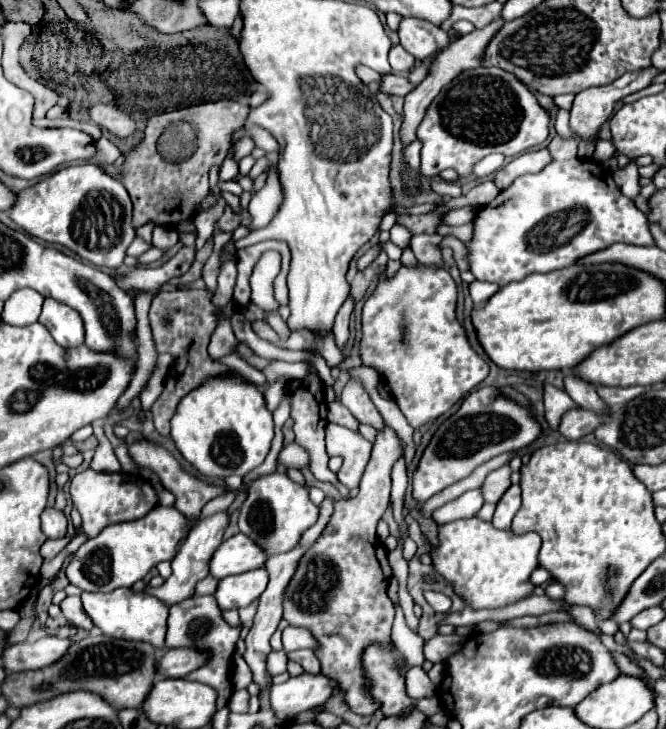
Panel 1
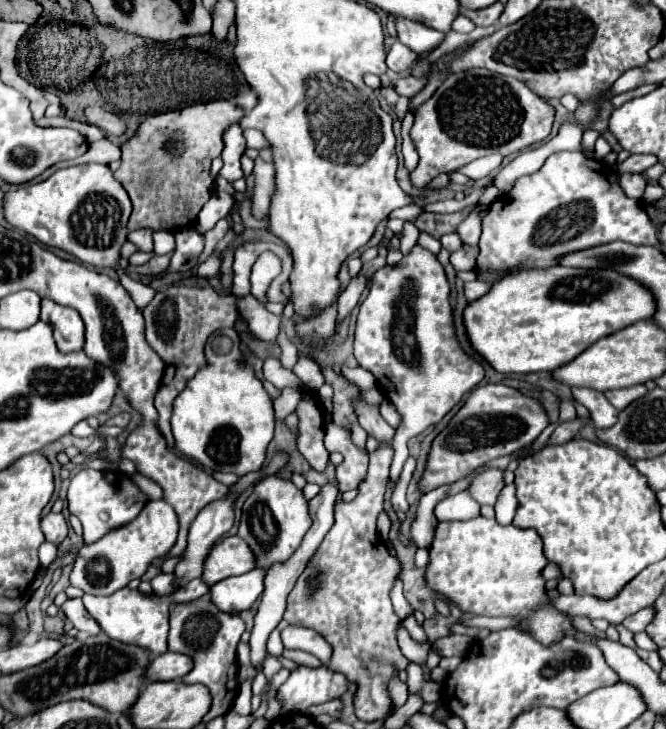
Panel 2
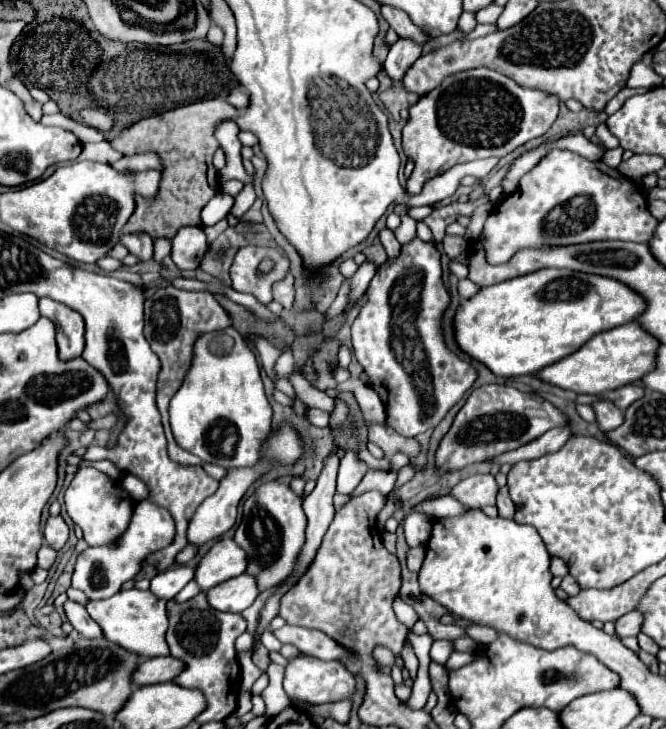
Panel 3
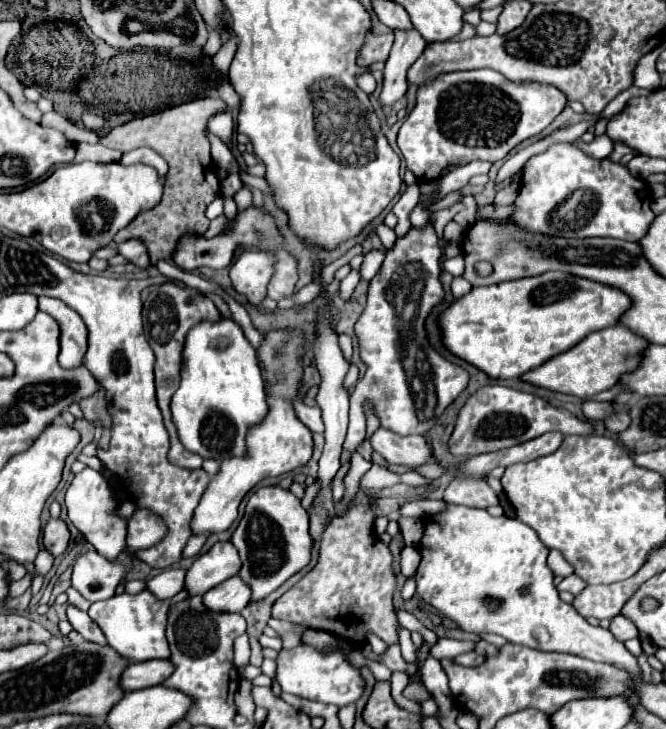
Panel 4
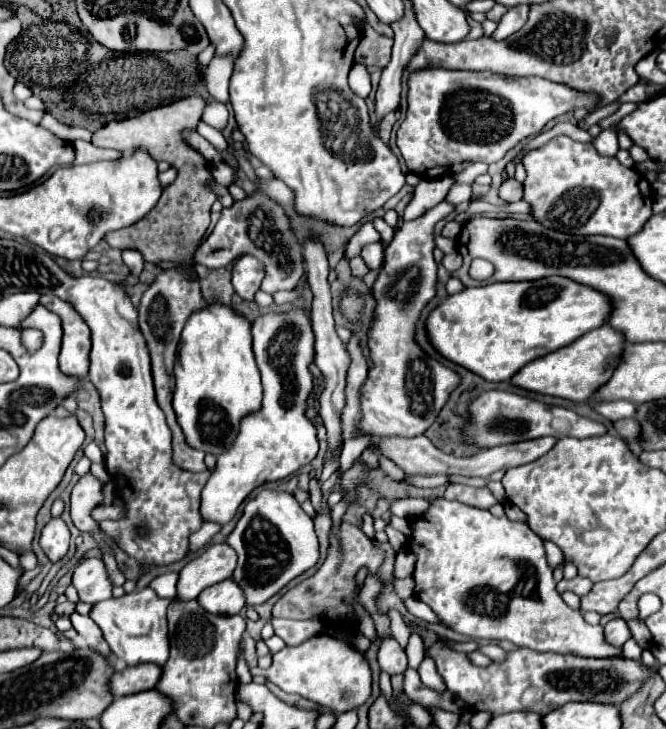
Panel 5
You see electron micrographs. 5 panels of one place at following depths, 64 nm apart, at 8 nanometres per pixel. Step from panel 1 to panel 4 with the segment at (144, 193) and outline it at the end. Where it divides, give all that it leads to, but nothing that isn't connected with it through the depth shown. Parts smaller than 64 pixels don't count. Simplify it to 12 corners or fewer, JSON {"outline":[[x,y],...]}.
{"outline":[[216,96],[134,118],[100,136],[148,146],[170,166],[158,206],[114,242],[138,238],[150,264],[202,236],[220,196],[206,122]]}

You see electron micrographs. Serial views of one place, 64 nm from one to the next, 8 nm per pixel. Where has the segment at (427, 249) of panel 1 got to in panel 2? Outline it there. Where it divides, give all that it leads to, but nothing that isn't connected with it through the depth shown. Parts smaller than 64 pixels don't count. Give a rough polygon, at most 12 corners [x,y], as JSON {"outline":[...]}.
{"outline":[[456,232],[445,234],[439,241],[450,253],[463,242]]}

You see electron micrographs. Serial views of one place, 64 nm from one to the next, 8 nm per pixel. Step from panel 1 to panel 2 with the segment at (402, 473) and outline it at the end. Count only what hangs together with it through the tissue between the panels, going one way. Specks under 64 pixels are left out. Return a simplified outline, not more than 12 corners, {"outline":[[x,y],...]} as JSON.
{"outline":[[416,244],[372,276],[354,356],[406,442],[484,378],[454,338],[450,286]]}

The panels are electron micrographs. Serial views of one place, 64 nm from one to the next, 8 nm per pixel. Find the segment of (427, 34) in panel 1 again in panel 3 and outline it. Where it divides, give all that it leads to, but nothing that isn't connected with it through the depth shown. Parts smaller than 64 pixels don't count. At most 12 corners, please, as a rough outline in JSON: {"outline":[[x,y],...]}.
{"outline":[[380,6],[382,18],[398,36],[418,44],[430,40],[404,10]]}

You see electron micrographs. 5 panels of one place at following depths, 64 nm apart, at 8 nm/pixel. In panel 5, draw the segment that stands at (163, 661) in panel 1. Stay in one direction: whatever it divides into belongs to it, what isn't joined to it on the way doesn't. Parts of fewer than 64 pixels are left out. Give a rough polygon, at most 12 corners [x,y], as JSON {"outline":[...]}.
{"outline":[[156,664],[126,666],[110,676],[108,690],[128,696],[154,688]]}

